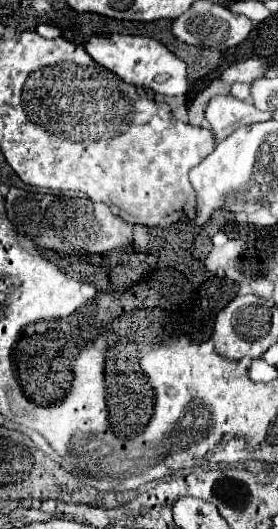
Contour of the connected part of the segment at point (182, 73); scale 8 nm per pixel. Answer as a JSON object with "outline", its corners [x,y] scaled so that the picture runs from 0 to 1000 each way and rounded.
{"outline":[[[396,64],[396,68],[338,68],[309,79],[309,98],[381,132],[410,136],[432,151],[504,163],[518,170],[547,170],[590,181],[640,181],[676,174],[676,151],[669,151],[669,121],[626,106],[597,87],[561,79],[554,72],[525,68],[439,68],[439,64]]]}

